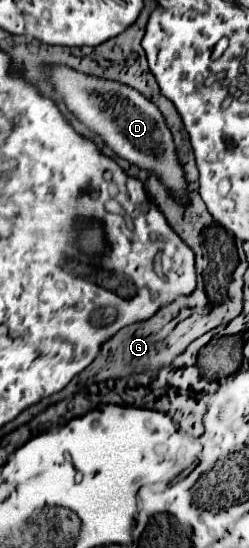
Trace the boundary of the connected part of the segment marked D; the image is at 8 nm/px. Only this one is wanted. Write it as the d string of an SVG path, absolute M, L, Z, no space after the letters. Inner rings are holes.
M56 66L50 70L50 74L56 90L62 94L64 102L68 104L68 110L74 112L82 124L86 124L90 130L100 134L104 142L118 156L126 158L128 162L136 164L142 170L156 172L158 178L170 188L172 196L184 200L186 180L182 166L176 158L172 134L168 134L168 126L160 110L156 110L156 106L152 106L148 98L144 98L140 92L136 92L130 86L80 74L68 66Z

